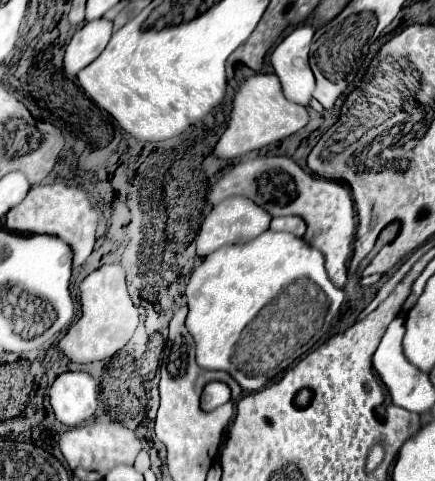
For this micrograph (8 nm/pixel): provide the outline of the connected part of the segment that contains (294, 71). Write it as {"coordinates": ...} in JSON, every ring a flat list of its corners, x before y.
{"coordinates":[[311,25,297,27,271,55,271,65,285,87,285,95,301,105,307,105,315,91,315,75,309,67,309,45,313,37,315,29]]}

